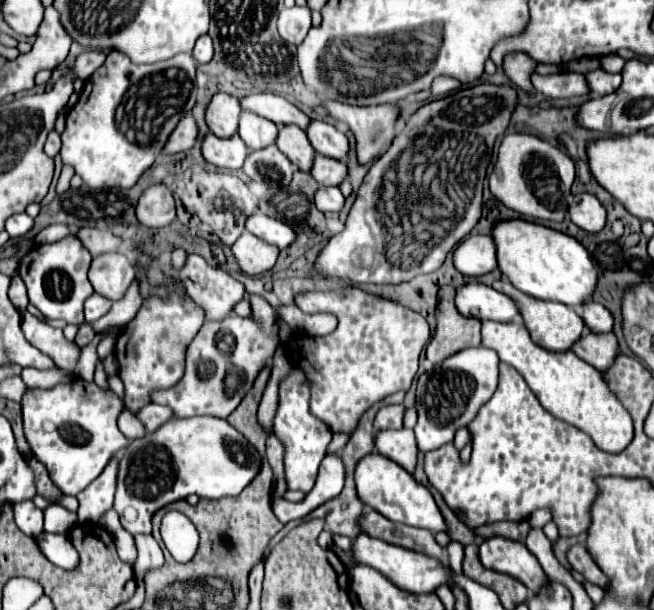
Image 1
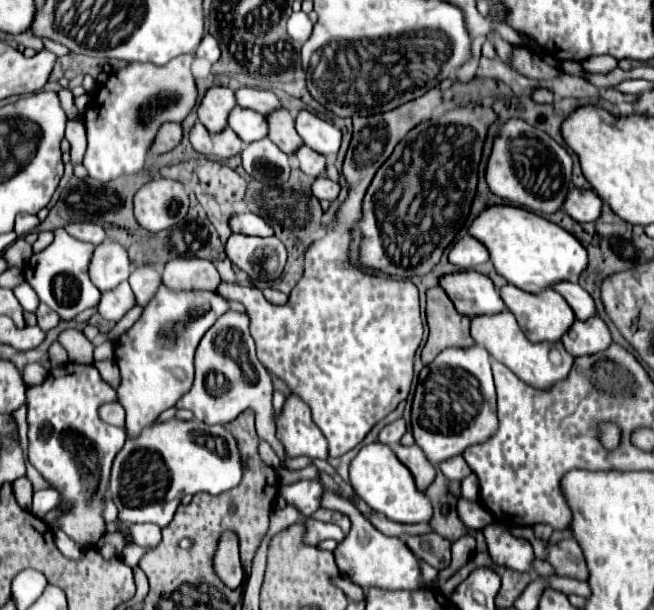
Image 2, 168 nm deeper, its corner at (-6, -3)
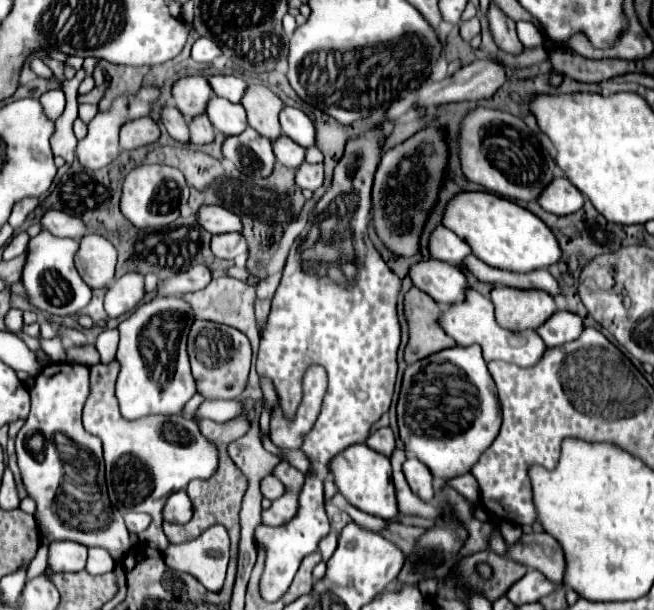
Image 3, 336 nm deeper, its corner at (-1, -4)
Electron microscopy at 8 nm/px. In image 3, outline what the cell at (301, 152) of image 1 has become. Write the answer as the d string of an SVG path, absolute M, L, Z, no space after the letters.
M249 84L247 92L243 94L241 104L247 112L249 126L255 128L261 136L275 140L281 134L279 112L283 108L283 102L267 86Z

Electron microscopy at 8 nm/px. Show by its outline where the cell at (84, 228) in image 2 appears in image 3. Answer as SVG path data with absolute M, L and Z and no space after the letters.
M47 210L41 218L41 226L51 232L53 236L67 236L67 238L75 238L79 240L81 236L87 234L87 228L83 226L81 220L77 220L75 216L69 216L67 212L61 210Z

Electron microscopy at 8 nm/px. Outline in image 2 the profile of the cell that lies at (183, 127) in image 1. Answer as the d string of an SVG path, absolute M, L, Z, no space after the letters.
M166 123L162 125L160 133L156 135L154 143L152 143L152 153L156 155L162 155L162 153L168 153L172 151L174 147L178 147L182 143L182 125L180 123Z

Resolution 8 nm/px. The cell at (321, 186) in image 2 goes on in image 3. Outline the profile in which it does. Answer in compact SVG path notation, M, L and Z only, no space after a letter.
M303 162L303 164L297 168L295 184L297 184L299 188L317 190L317 188L323 184L323 164L307 164L307 162Z

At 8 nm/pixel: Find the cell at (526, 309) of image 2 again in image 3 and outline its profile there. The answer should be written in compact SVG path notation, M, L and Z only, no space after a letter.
M495 286L491 300L495 304L495 320L507 330L535 330L557 310L551 294L539 290Z

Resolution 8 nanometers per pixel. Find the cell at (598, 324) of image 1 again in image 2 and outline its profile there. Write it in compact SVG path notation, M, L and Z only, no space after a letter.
M564 281L564 283L558 283L554 289L568 301L568 305L572 307L576 319L586 321L586 319L592 319L596 315L594 299L578 283L566 283Z

